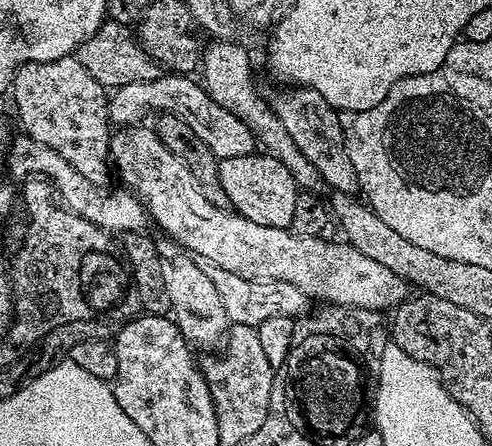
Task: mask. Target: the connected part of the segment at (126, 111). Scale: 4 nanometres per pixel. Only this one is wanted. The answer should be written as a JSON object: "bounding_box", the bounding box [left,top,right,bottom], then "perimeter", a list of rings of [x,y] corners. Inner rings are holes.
{"bounding_box":[108,74,256,160],"perimeter":[[[160,74],[155,80],[132,82],[123,88],[115,88],[109,97],[108,105],[110,123],[114,126],[141,125],[145,112],[178,116],[188,122],[188,126],[192,126],[196,138],[201,138],[204,146],[208,146],[208,150],[212,150],[212,154],[219,160],[236,158],[240,154],[253,152],[256,148],[254,132],[248,130],[248,126],[244,126],[244,122],[240,122],[236,114],[224,110],[220,102],[213,100],[197,79],[186,74]]]}

